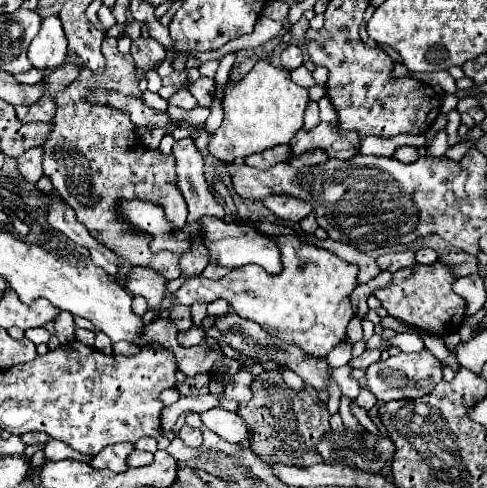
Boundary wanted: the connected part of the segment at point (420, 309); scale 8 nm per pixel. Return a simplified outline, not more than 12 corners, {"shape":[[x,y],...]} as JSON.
{"shape":[[452,267],[392,275],[374,295],[390,317],[446,337],[464,323]]}

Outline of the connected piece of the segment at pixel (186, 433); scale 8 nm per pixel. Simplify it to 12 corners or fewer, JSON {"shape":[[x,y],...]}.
{"shape":[[182,425],[178,437],[188,447],[202,447],[202,431]]}

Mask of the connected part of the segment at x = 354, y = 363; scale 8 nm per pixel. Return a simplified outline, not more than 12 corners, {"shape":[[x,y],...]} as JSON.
{"shape":[[366,349],[348,365],[366,369],[380,361],[382,349]]}

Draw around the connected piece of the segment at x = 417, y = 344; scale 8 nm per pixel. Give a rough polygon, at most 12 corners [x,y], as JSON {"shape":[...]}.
{"shape":[[398,333],[388,345],[406,353],[420,352],[424,341],[416,333]]}

